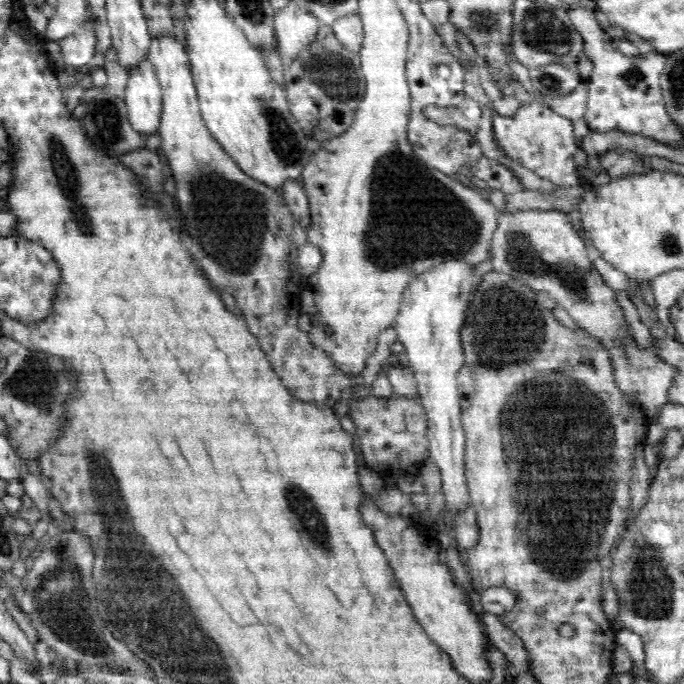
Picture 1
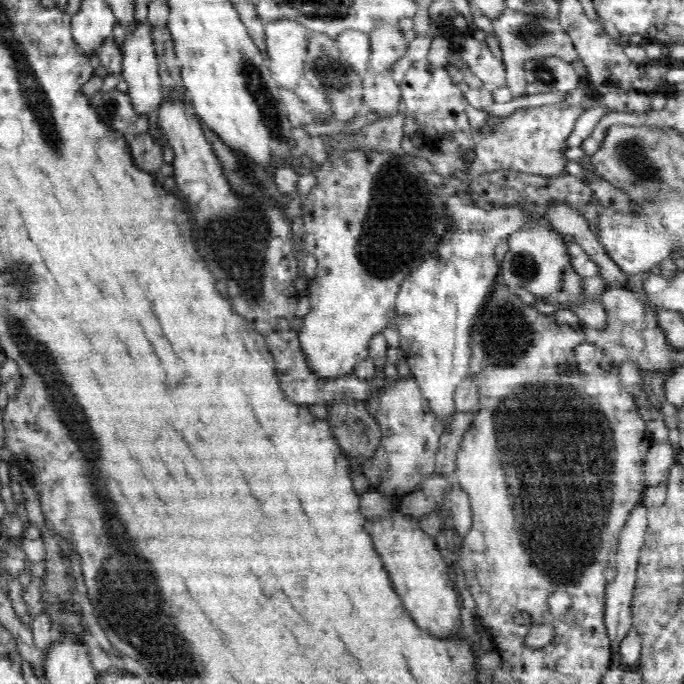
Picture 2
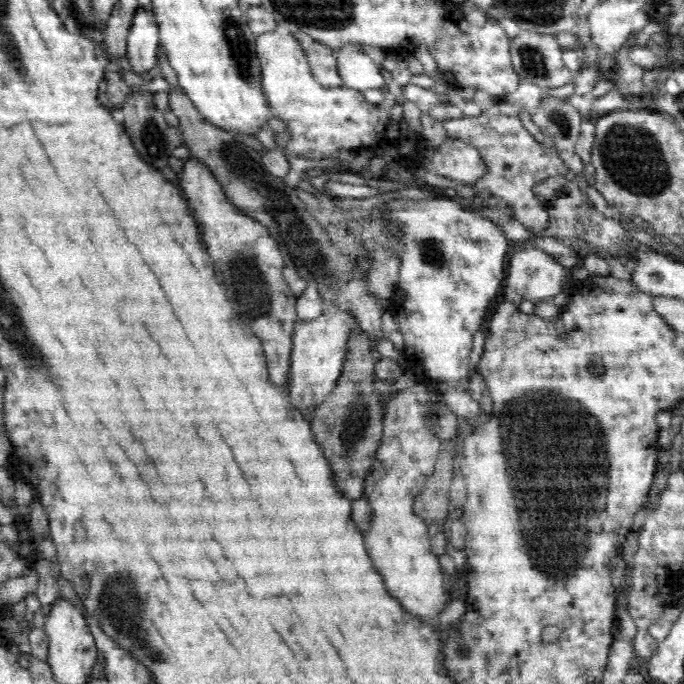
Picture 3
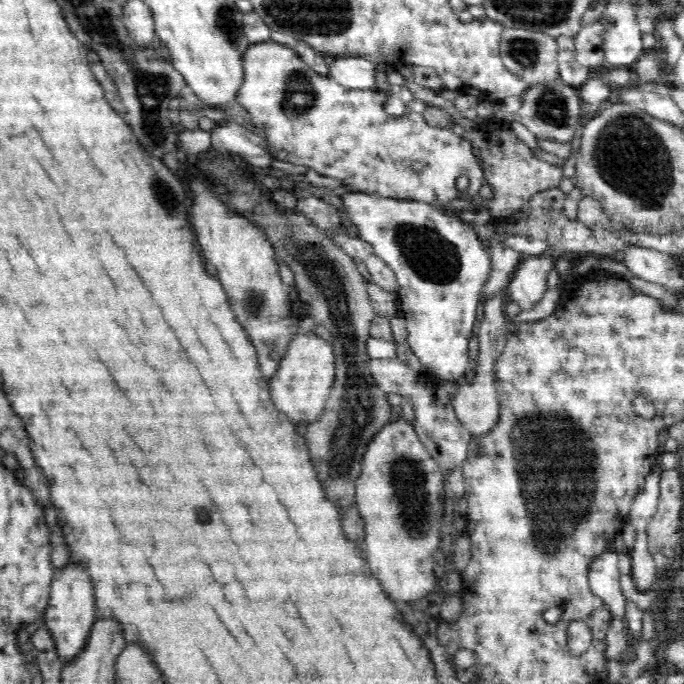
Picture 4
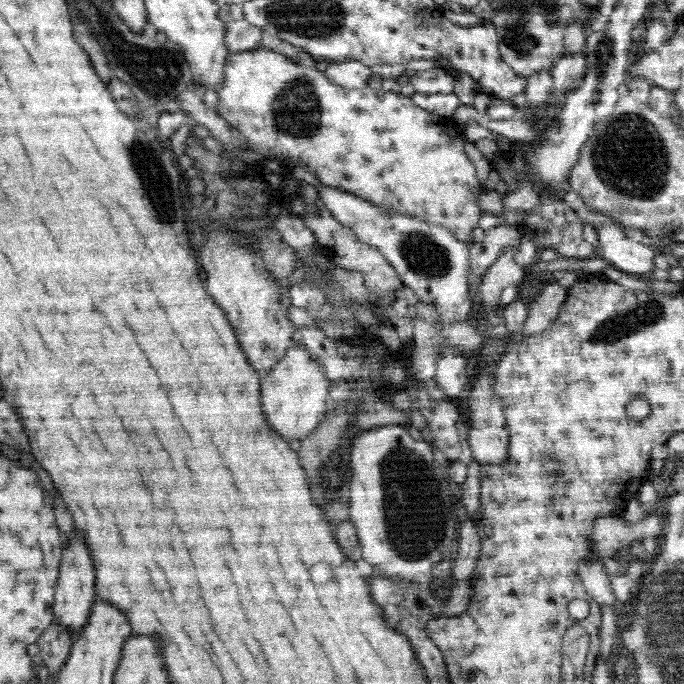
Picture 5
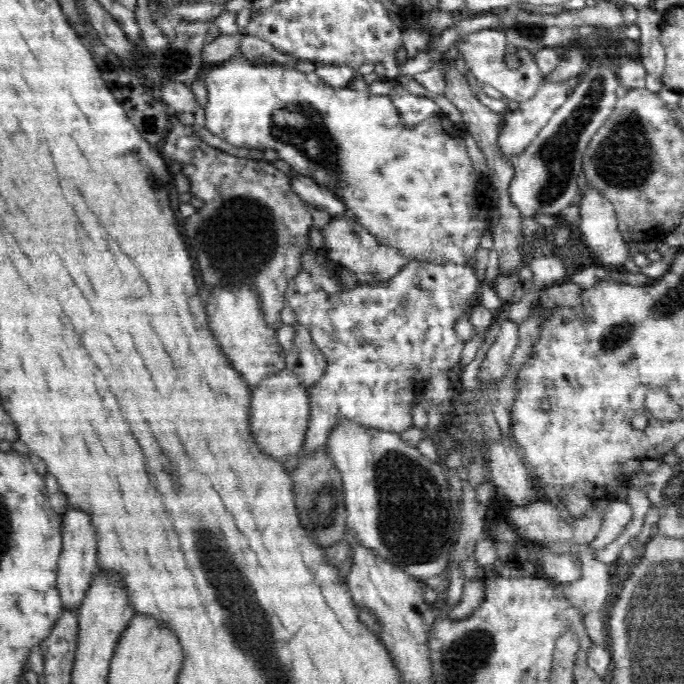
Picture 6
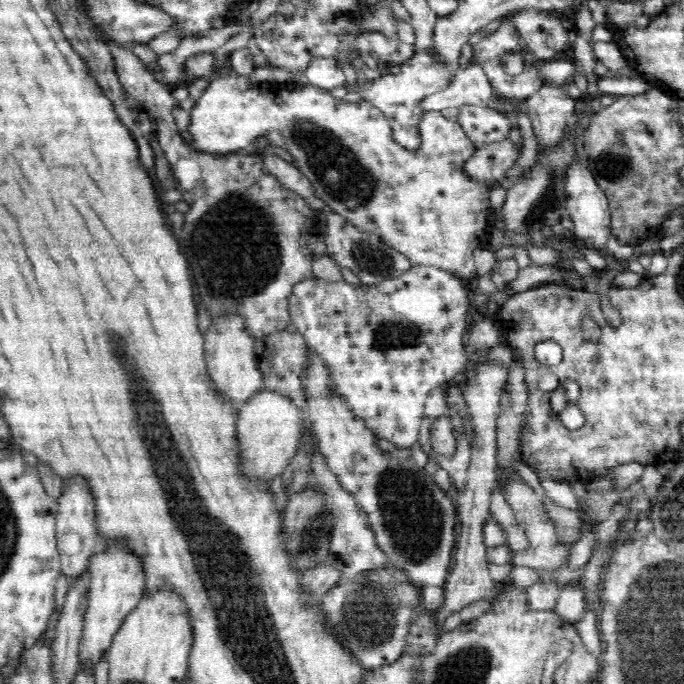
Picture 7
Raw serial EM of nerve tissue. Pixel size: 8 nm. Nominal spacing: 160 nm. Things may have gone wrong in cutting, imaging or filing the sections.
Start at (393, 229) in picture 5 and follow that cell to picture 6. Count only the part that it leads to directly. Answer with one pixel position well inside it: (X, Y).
(309, 191)

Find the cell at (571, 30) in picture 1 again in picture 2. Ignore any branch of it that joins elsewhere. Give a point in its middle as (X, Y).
(522, 36)

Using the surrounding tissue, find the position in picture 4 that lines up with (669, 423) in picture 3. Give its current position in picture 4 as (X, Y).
(669, 423)

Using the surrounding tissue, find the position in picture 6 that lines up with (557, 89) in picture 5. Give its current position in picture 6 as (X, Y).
(557, 89)

